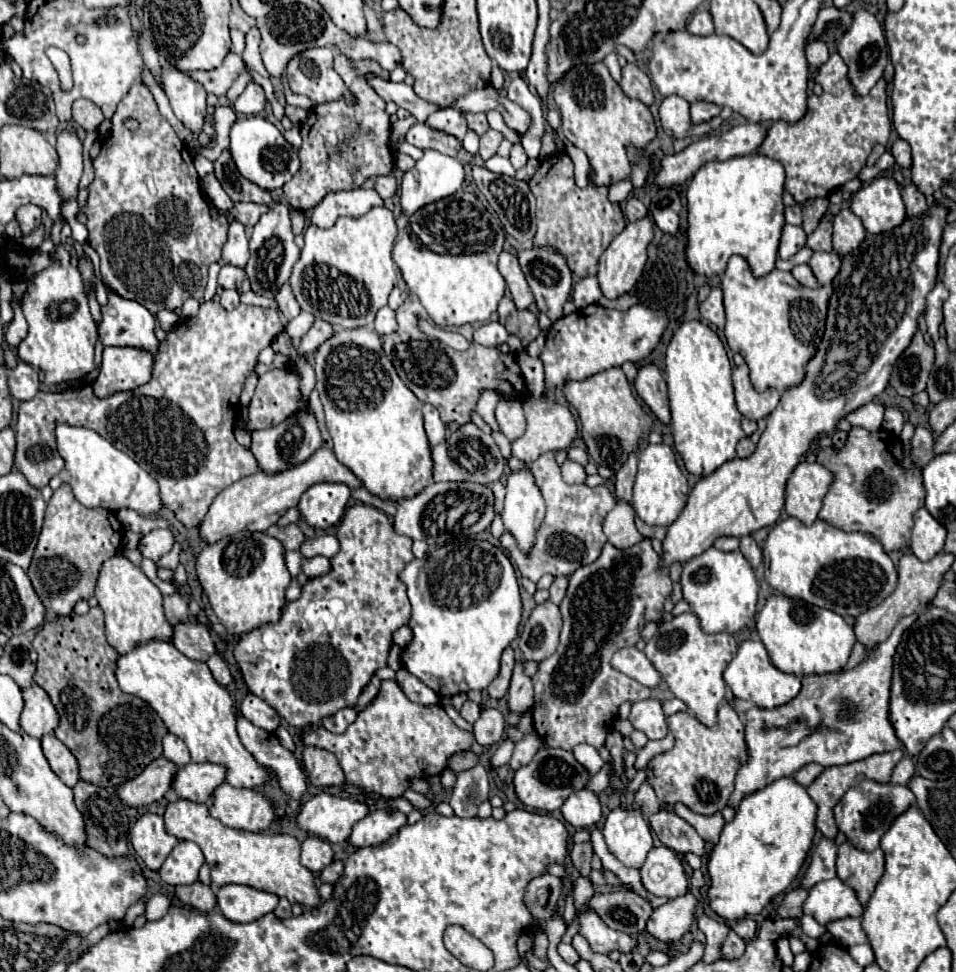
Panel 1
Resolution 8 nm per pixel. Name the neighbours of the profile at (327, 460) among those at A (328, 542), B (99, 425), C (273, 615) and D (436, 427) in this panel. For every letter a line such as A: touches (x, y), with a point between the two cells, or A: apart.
A: apart
B: touches (222, 491)
C: touches (234, 534)
D: apart

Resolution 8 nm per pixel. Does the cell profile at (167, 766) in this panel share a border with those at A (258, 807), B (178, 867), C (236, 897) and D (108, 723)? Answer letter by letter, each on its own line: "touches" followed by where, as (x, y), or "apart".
A: apart
B: apart
C: apart
D: touches (138, 774)

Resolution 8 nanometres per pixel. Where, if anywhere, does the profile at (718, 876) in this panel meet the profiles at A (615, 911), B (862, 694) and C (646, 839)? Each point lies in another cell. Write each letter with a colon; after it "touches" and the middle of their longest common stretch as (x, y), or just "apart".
A: apart
B: touches (762, 788)
C: apart

